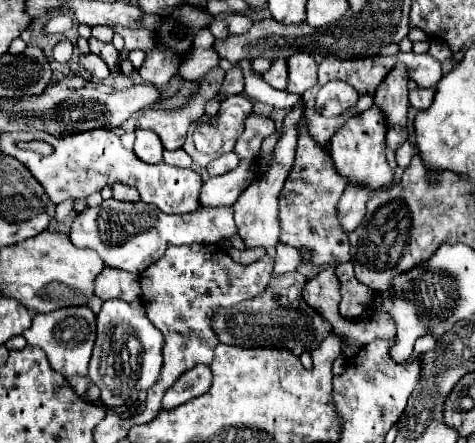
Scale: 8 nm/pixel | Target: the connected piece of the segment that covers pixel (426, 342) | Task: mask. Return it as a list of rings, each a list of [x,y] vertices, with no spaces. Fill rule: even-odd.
[[[422,336],[420,340],[418,340],[418,344],[416,344],[416,348],[414,348],[413,354],[408,360],[401,362],[401,364],[406,364],[412,361],[420,352],[432,352],[432,350],[436,350],[438,346],[436,346],[438,342],[436,342],[436,338],[434,336]]]

